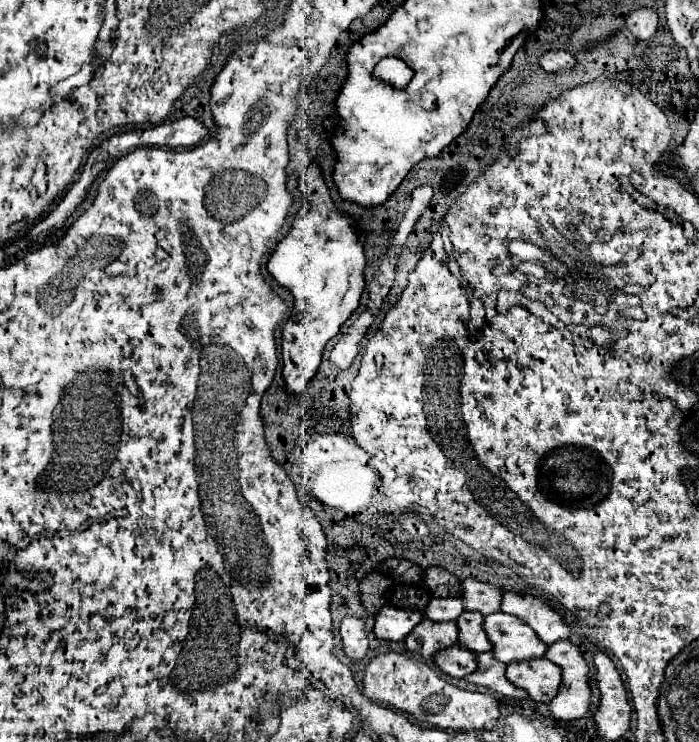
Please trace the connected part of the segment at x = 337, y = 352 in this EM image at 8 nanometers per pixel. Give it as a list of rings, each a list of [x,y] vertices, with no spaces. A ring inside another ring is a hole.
[[[359,322],[353,324],[353,328],[347,328],[347,332],[339,338],[339,342],[331,350],[333,362],[353,362],[359,350],[359,342],[365,334],[365,328],[361,328]]]

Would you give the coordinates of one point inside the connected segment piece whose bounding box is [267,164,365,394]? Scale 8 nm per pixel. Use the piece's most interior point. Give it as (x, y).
(320, 261)

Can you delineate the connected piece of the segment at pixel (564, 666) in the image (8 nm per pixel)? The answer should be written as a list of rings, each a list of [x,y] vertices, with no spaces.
[[[559,640],[545,650],[545,658],[561,668],[561,686],[549,702],[551,718],[577,720],[589,712],[591,688],[587,680],[587,662],[577,646],[569,640]]]

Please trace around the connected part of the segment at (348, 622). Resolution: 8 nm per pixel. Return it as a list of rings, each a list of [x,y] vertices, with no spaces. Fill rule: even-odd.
[[[353,616],[343,618],[339,634],[341,634],[341,642],[343,642],[343,652],[351,660],[361,660],[367,654],[369,640],[367,640],[361,618],[353,618]]]

